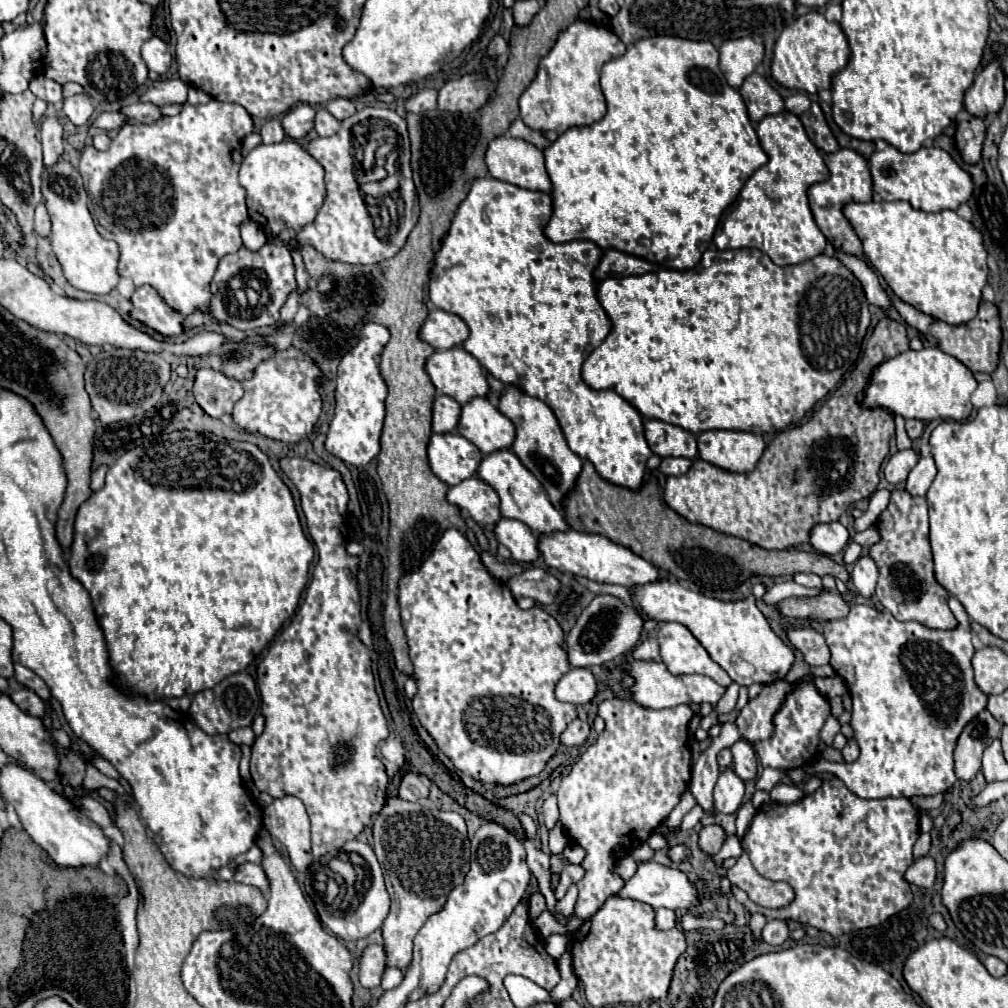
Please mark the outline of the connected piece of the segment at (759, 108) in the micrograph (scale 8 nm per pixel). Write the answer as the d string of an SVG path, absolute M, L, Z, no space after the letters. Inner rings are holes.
M758 73L748 75L742 83L742 87L738 89L738 93L742 95L742 99L748 107L748 115L750 115L752 123L762 121L766 115L776 115L776 113L784 111L782 97Z

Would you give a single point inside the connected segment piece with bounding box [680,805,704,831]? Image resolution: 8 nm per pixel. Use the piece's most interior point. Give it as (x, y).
(693, 817)

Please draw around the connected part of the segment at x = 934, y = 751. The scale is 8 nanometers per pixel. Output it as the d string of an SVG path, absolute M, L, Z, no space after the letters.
M950 597L950 609L958 619L958 627L952 631L928 629L916 621L900 623L890 611L878 611L868 605L852 605L848 615L824 623L822 635L830 647L830 665L838 677L844 679L852 695L852 719L854 739L860 747L856 763L830 763L818 757L804 765L806 775L832 773L844 781L844 785L862 799L886 799L886 797L918 797L936 795L948 791L954 781L954 747L958 735L966 723L986 709L988 697L976 687L970 659L974 655L972 633L968 625L968 613L956 597Z

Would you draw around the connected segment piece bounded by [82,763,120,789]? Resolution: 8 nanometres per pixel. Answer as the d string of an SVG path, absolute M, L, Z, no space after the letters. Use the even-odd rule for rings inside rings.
M86 765L86 775L84 775L84 783L82 783L86 789L100 789L100 787L108 787L108 789L116 789L120 787L118 781L102 775L94 765Z

